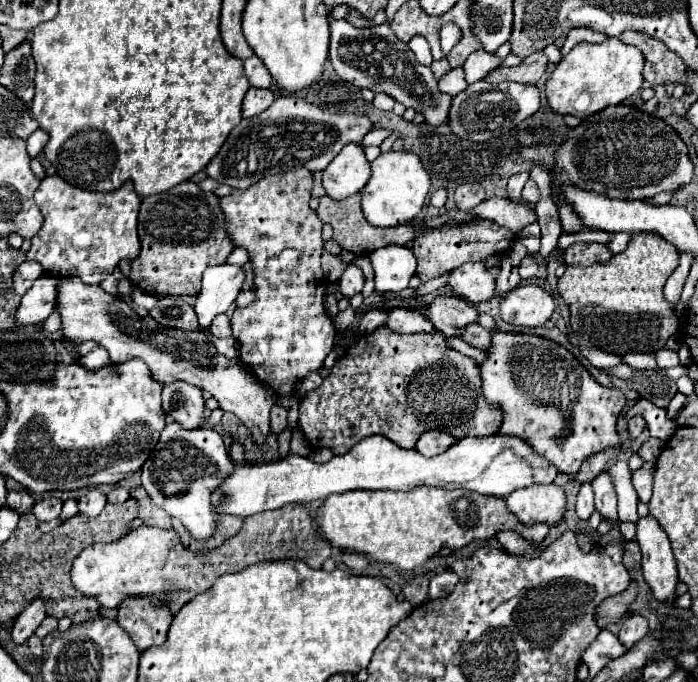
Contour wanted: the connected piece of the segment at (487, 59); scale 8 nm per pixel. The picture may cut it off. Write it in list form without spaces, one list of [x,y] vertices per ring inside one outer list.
[[[476,50],[474,54],[470,54],[470,58],[464,62],[464,72],[466,72],[466,82],[474,84],[478,80],[482,80],[490,70],[502,66],[502,62],[494,56],[488,54],[484,50]]]

